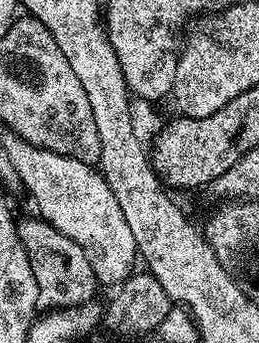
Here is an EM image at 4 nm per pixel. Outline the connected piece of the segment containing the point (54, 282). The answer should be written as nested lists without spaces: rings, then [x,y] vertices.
[[[39,217],[31,218],[24,220],[21,218],[16,224],[16,232],[18,241],[22,241],[22,249],[26,249],[26,257],[30,257],[30,269],[34,269],[34,281],[38,285],[37,308],[76,307],[79,303],[89,302],[95,296],[92,294],[98,290],[98,284],[94,269],[90,269],[90,261],[86,261],[86,253],[82,253],[82,249],[78,249],[78,245],[70,241],[70,237],[58,233],[54,225],[50,225]]]

